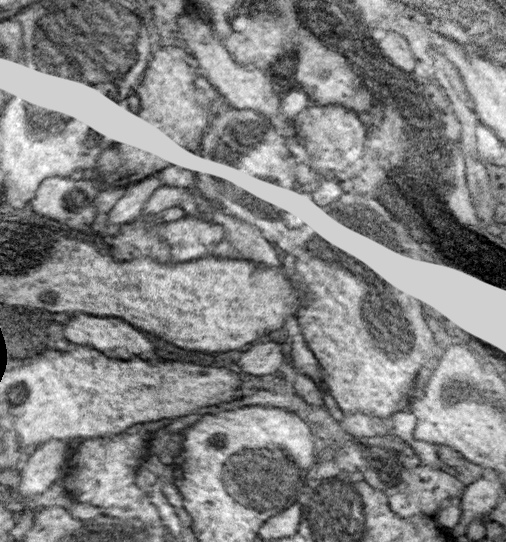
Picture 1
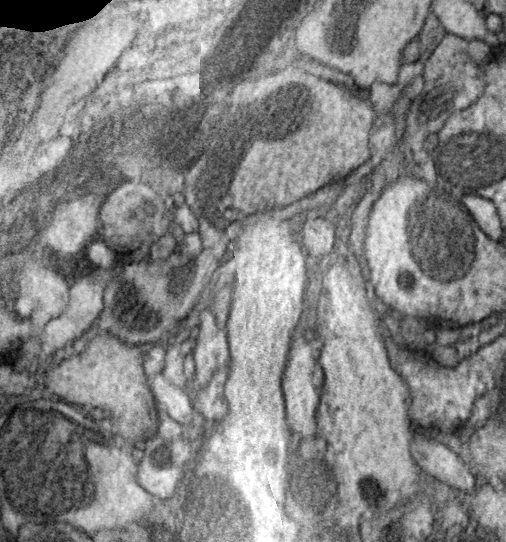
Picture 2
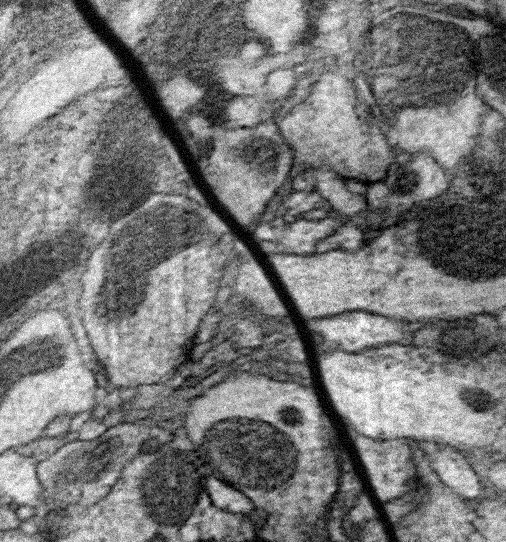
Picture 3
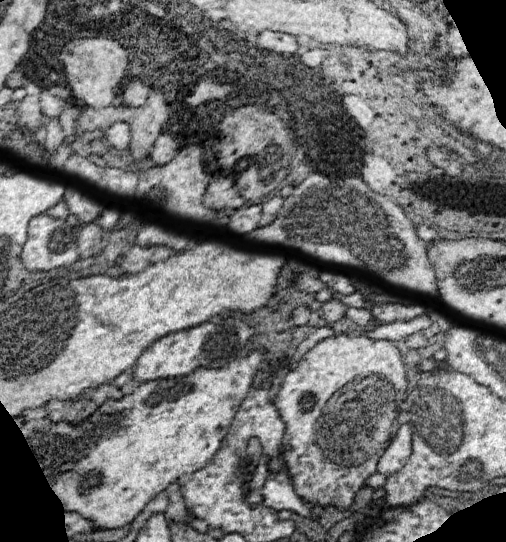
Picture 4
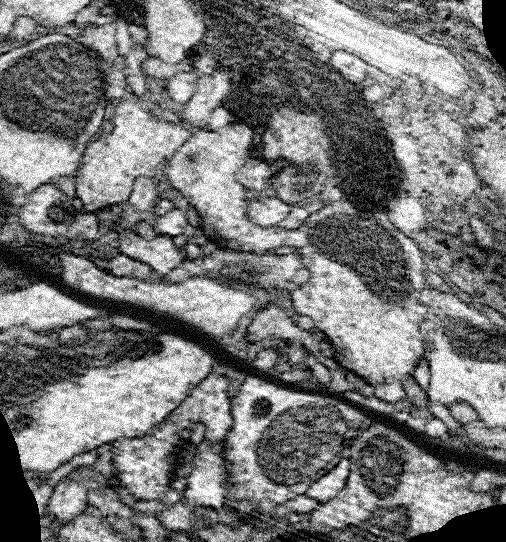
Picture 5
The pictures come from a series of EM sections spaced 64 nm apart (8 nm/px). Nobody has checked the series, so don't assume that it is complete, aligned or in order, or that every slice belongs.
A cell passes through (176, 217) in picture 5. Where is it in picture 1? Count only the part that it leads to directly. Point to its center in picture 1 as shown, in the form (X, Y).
(162, 199)

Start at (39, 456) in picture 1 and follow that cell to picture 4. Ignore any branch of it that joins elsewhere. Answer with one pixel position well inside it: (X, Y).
(154, 539)

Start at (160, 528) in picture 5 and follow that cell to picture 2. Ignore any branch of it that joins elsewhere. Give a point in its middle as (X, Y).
(480, 411)

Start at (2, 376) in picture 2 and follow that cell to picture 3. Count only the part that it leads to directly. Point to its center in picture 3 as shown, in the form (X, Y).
(337, 42)

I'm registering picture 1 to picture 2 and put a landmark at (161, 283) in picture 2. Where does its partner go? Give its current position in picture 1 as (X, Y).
(261, 170)

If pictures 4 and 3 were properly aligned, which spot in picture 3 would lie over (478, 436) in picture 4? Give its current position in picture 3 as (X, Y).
(141, 522)

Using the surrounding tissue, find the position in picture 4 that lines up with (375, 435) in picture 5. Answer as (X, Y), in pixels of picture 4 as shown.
(425, 392)

